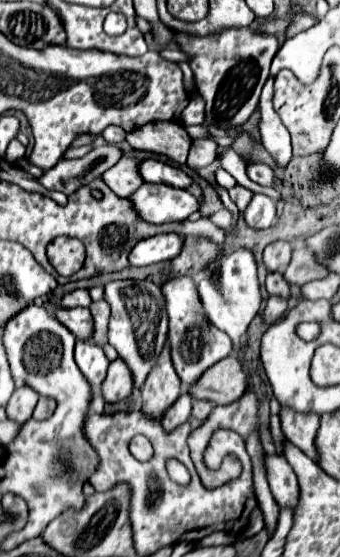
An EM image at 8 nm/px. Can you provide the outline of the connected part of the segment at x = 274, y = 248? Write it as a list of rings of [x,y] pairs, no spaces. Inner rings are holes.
[[[273,241],[263,251],[263,263],[267,271],[283,273],[291,259],[291,245],[287,241]]]

